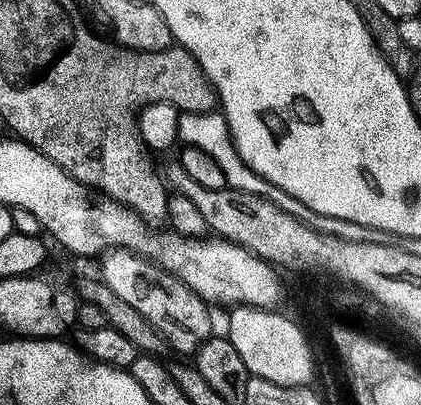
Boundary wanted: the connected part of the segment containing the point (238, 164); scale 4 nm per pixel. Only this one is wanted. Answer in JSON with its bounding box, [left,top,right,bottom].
[178,111,373,242]

